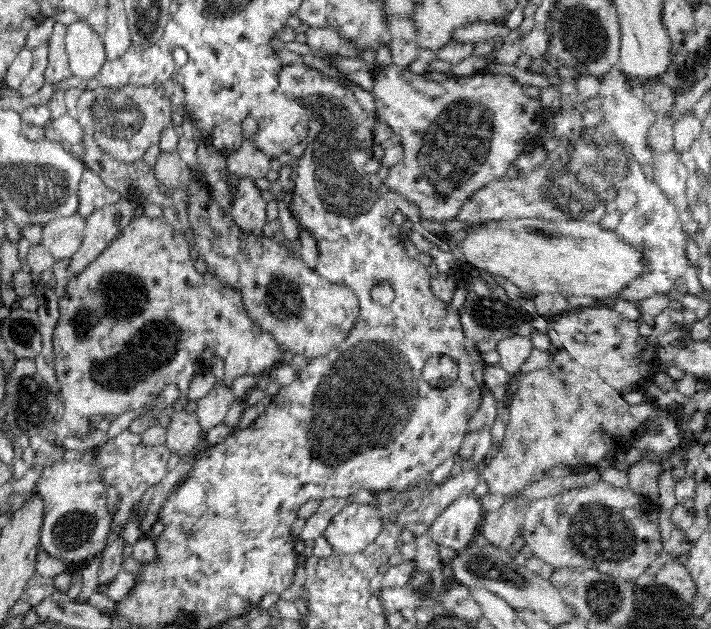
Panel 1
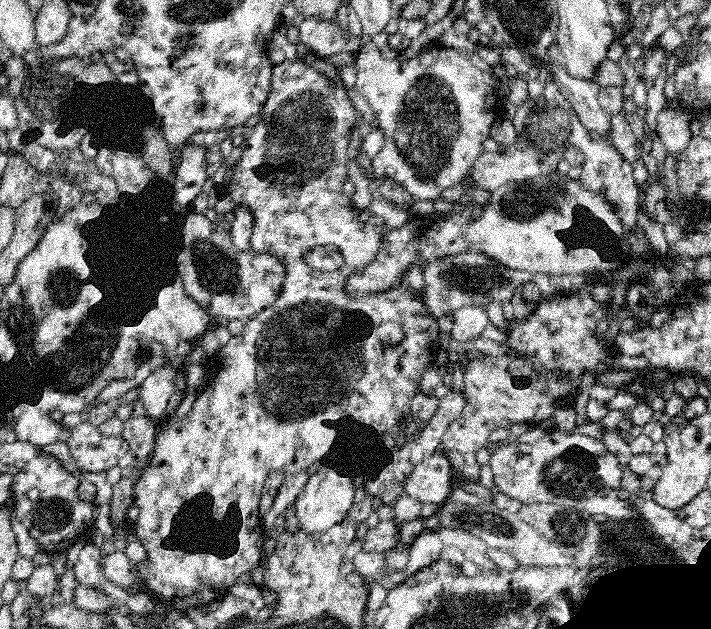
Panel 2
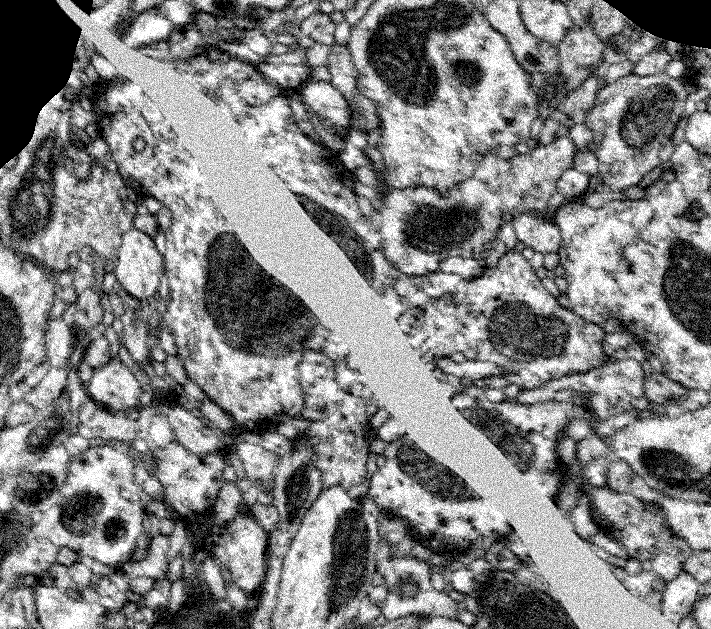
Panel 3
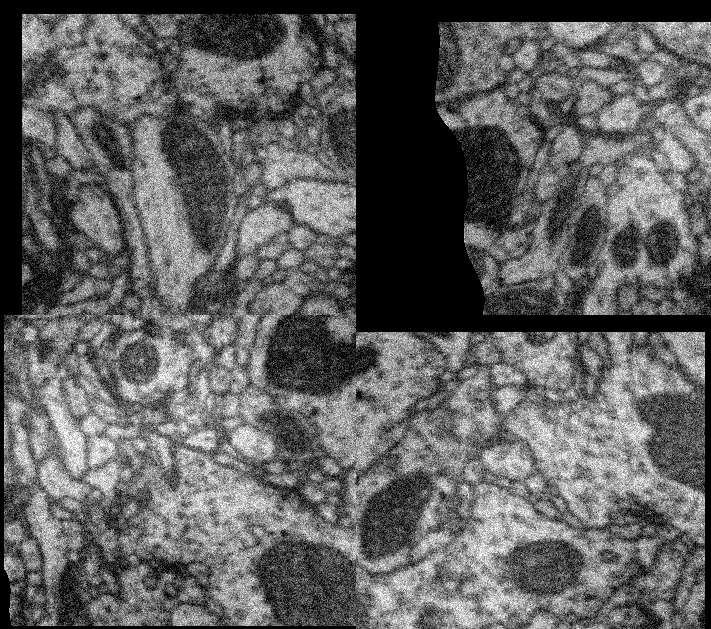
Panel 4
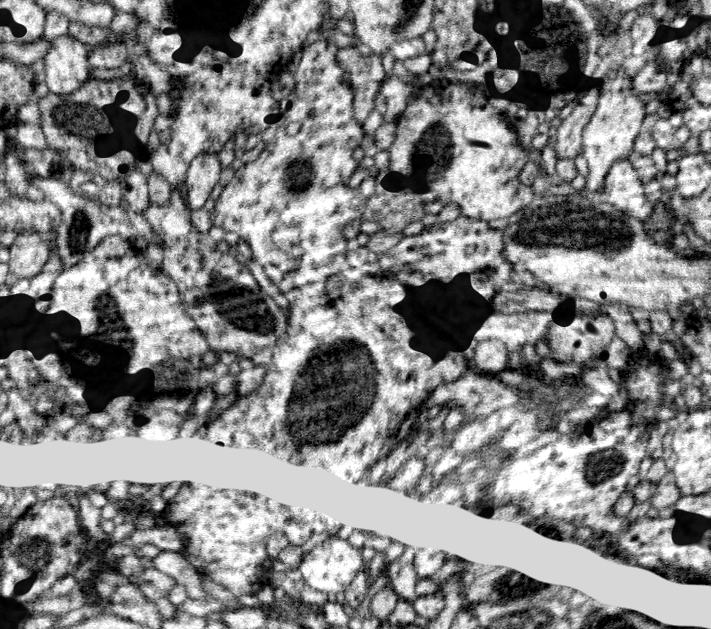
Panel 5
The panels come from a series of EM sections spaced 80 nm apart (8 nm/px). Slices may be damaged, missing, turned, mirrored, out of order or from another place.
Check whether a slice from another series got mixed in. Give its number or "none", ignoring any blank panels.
none

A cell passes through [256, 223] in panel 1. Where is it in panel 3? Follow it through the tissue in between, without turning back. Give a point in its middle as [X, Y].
[534, 233]

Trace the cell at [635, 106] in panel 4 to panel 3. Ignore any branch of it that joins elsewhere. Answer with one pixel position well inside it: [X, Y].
[113, 389]

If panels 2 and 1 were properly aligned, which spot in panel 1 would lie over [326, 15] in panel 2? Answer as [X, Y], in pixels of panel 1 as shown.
[344, 27]

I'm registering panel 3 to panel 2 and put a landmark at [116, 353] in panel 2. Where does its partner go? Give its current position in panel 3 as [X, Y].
[391, 91]

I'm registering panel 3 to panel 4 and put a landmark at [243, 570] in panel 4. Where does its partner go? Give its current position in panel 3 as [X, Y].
[199, 239]

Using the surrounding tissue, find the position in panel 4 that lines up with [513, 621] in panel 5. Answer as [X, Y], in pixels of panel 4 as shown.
[555, 226]

